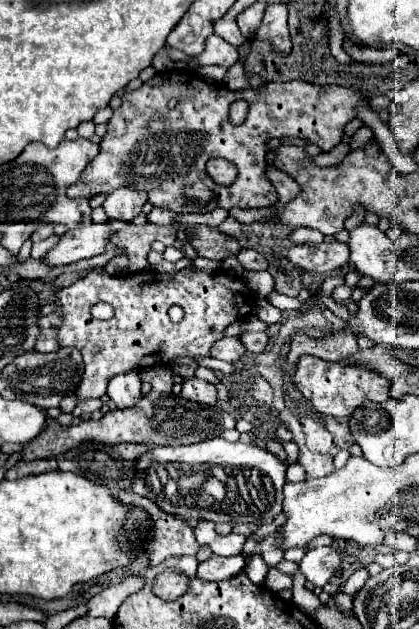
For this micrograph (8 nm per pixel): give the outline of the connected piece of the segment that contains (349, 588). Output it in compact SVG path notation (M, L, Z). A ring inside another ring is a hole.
M360 568L360 570L356 570L356 572L346 580L346 584L342 586L342 592L354 596L354 594L364 586L366 580L368 580L368 572L366 572L364 568Z

